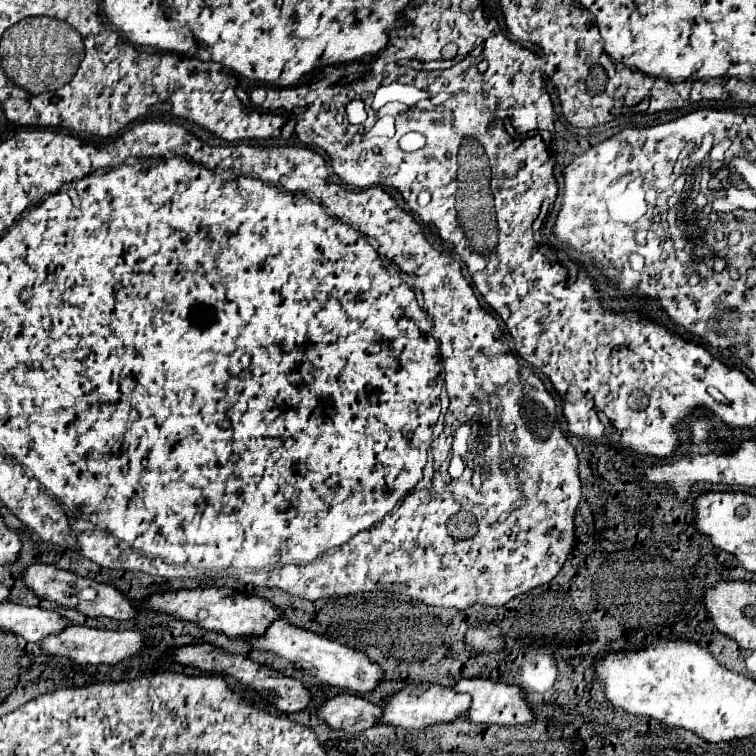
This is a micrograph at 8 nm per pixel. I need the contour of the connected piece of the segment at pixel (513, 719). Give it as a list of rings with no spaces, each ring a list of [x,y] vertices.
[[[460,679],[454,691],[472,697],[468,719],[482,725],[524,725],[534,723],[534,713],[520,687],[490,679]]]

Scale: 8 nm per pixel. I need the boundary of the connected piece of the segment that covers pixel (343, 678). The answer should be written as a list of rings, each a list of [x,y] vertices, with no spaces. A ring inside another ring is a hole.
[[[276,619],[268,627],[266,635],[262,635],[262,637],[246,637],[246,639],[248,639],[248,643],[252,647],[262,649],[262,651],[270,651],[270,653],[294,663],[298,669],[308,671],[310,675],[318,677],[320,681],[324,681],[324,683],[328,683],[332,687],[348,689],[350,693],[374,691],[380,685],[382,677],[384,677],[384,671],[376,663],[372,663],[366,653],[350,649],[350,647],[340,645],[336,641],[330,641],[328,637],[316,635],[312,631],[298,629],[298,627],[290,625],[286,619]]]

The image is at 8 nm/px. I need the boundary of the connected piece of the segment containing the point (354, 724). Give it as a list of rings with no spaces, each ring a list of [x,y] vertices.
[[[344,693],[324,701],[324,705],[318,709],[318,717],[324,719],[332,729],[354,735],[376,725],[382,717],[382,707],[360,695]]]

